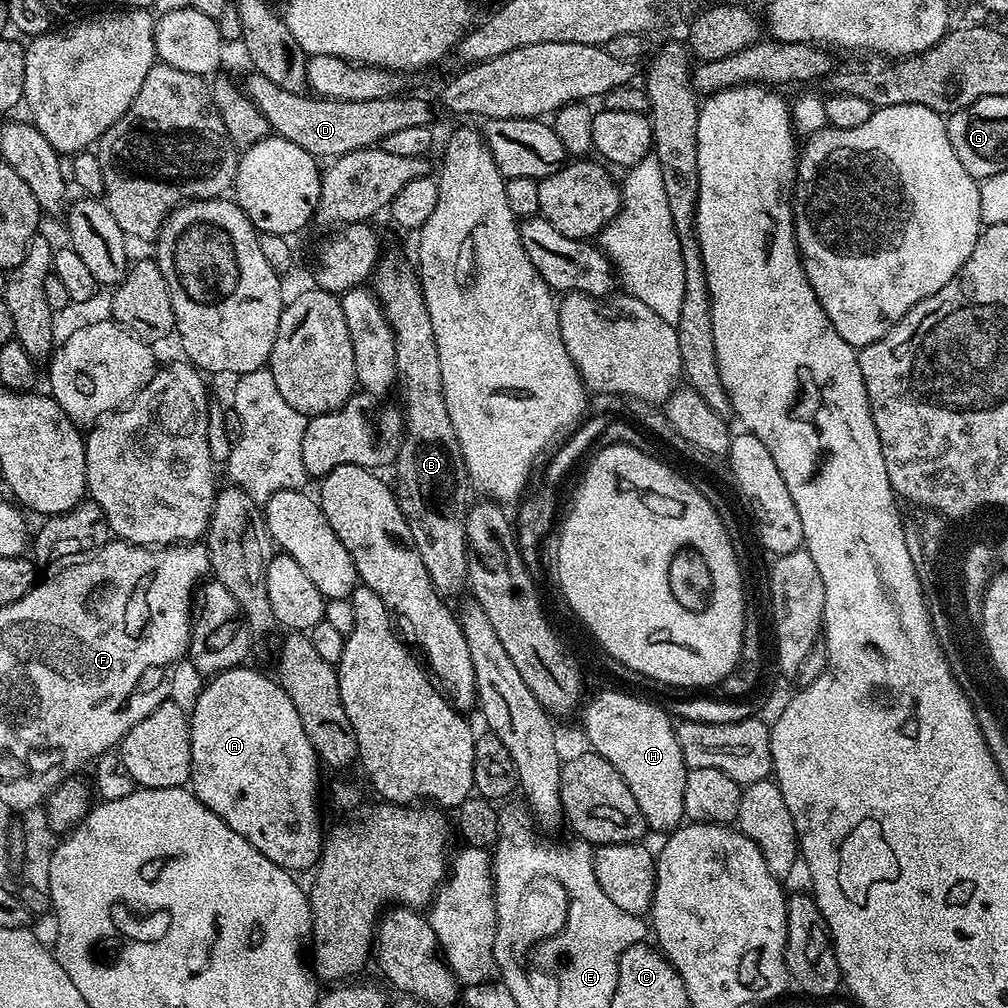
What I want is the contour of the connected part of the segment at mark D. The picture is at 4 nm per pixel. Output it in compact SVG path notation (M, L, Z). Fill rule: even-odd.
M255 70L249 71L244 84L242 80L242 88L254 106L266 114L268 127L275 135L294 142L294 146L302 146L302 150L317 158L335 158L370 148L379 145L390 134L398 134L398 130L423 128L433 123L432 108L420 96L393 94L370 102L326 100L312 94L298 95L282 90Z

